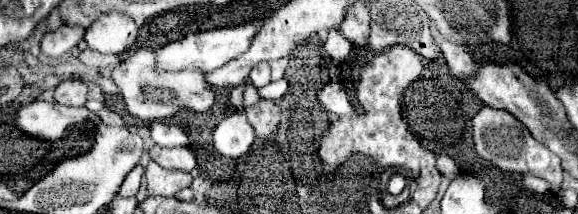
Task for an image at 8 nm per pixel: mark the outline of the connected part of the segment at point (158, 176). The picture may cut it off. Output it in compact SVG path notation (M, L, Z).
M151 159L145 169L145 179L147 179L149 195L155 197L155 195L175 195L175 191L189 187L193 177L191 173L185 173L185 171L165 169Z

